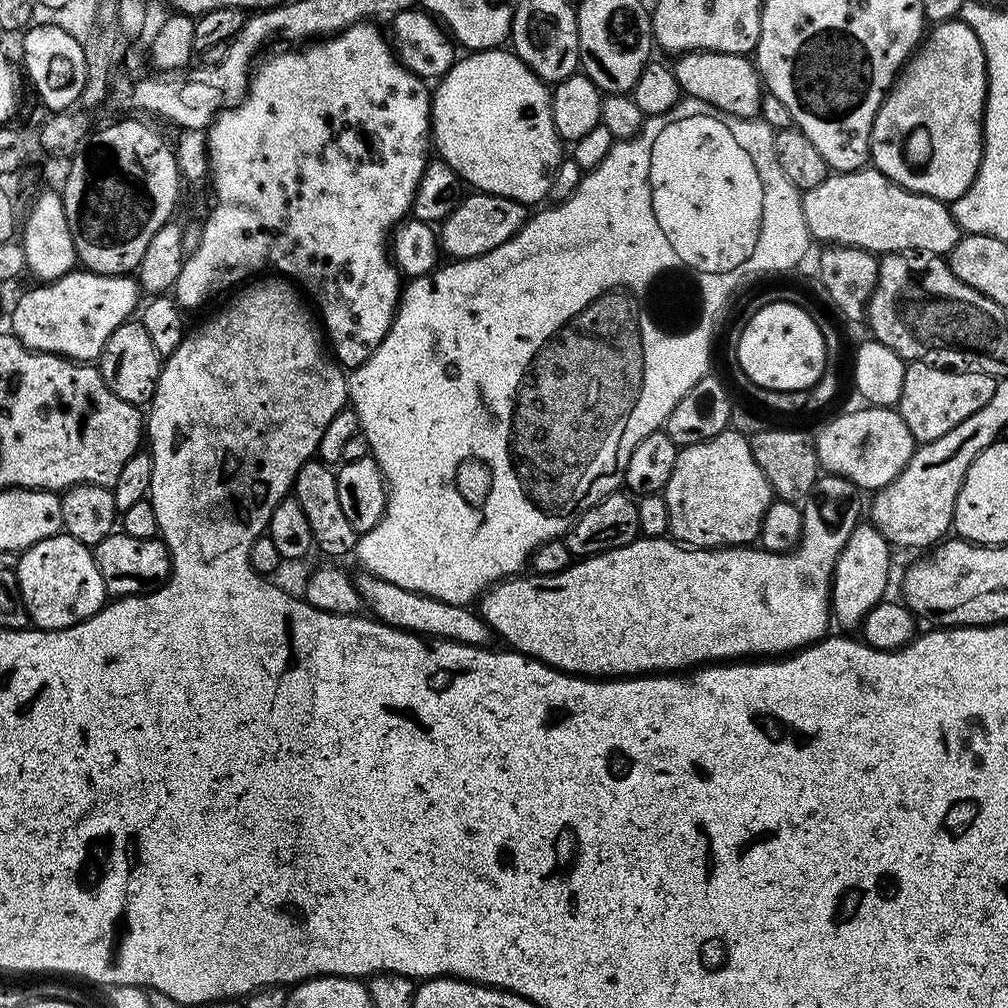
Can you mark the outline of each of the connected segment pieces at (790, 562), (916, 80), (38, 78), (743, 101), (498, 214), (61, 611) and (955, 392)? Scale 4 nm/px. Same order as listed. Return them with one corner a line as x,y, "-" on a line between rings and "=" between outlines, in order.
824,474
817,479
816,487
811,496
803,501
802,511
804,513
804,529
802,530
802,538
799,544
792,549
791,552
765,552
759,546
745,546
743,548
689,548
671,538
638,538
630,546
622,546
618,550
610,550
606,554
598,554
597,556
585,556
577,559
566,570
562,570
558,574
550,574
549,576
537,576
535,574
517,574
507,580
500,581
499,584
492,585
483,596
478,600
478,611
480,617
492,627
493,633
497,637
501,636
505,640
509,649
521,652
524,656
533,656
534,659
540,660
543,664
549,664
551,668
556,668
560,672
571,672
573,676
586,676
589,678
627,678
630,676
642,676
645,674
676,674
681,670
692,670
697,666
707,666
713,662
736,662
741,658
779,658
787,656
791,653
798,652
802,648
808,647
809,644
816,643
817,640
823,640
829,635
830,629
830,597
832,595
832,571
836,569
836,559
838,554
842,554
842,546
846,546
846,542
850,538
852,531
856,529
857,524
861,523
860,516
860,496
861,489
850,483
846,478
841,476
833,476
=
959,18
947,20
941,24
935,25
931,29
930,35
917,47
914,55
909,59
907,70
901,71
897,81
892,85
892,89
885,96
878,114
874,118
872,127
872,146
870,149
871,163
876,167
883,176
888,176
898,186
902,186
911,192
917,192
923,196
929,196
935,200
945,202
959,201
970,190
974,178
978,174
980,159
984,153
984,103
988,93
988,75
986,74
986,58
982,54
982,42
978,42
978,34
966,26
966,22
=
47,22
33,23
23,33
18,47
22,50
22,72
28,75
36,96
49,113
67,112
77,107
87,82
86,57
77,35
=
685,52
675,57
674,67
681,93
706,102
725,116
752,118
759,113
762,95
760,71
748,56
721,52
=
473,191
472,196
465,195
459,206
439,225
438,239
441,249
449,252
452,260
478,258
518,234
518,230
527,222
529,209
517,200
495,196
489,192
=
61,534
51,536
26,551
19,553
14,571
18,578
18,586
22,594
22,602
28,611
28,619
35,627
46,631
62,630
90,618
95,612
99,612
106,603
106,593
102,574
98,574
98,566
92,557
92,548
87,544
78,542
73,536
=
913,360
904,369
902,394
898,411
910,434
920,444
934,442
942,434
950,434
954,426
962,426
970,414
982,410
994,398
997,377
981,372
953,372
950,368
936,368
921,360

